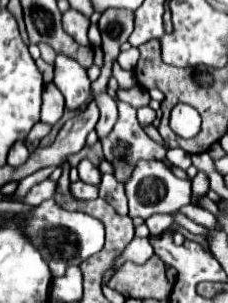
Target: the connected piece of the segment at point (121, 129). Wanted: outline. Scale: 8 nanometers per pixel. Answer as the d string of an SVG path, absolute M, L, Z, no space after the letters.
M112 95L112 99L118 105L120 119L116 127L110 131L110 135L100 141L106 161L112 163L114 167L114 177L118 179L118 183L126 185L138 161L142 159L166 161L166 149L144 133L136 119L136 109L132 105L120 101L116 95Z

